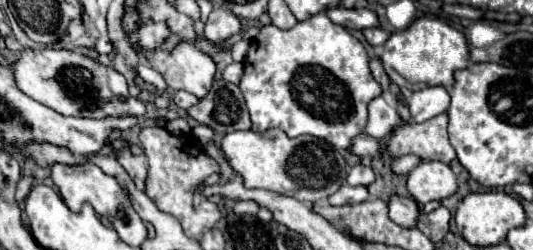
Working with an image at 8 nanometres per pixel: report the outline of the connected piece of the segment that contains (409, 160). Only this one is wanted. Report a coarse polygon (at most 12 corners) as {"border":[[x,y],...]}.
{"border":[[416,155],[392,159],[396,175],[410,173],[420,159]]}

